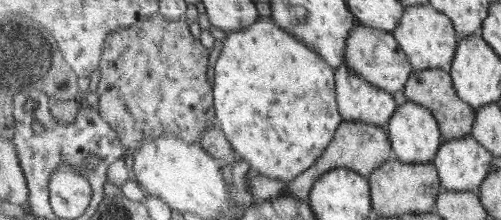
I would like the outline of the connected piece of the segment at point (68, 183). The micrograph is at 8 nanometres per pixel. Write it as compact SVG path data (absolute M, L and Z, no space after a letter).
M69 164L62 165L58 170L54 171L53 178L50 179L50 203L70 203L74 199L70 199L68 195L93 195L90 179L86 177L84 171L74 170Z

